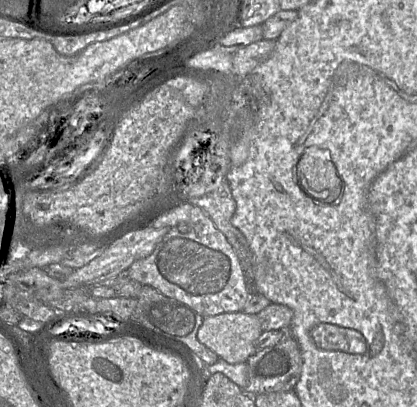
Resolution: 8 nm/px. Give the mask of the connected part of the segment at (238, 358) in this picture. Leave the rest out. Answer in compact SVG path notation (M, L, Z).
M242 311L228 312L204 317L197 332L197 339L220 359L229 364L238 364L246 362L257 351L256 340L262 332L257 314L246 314Z

